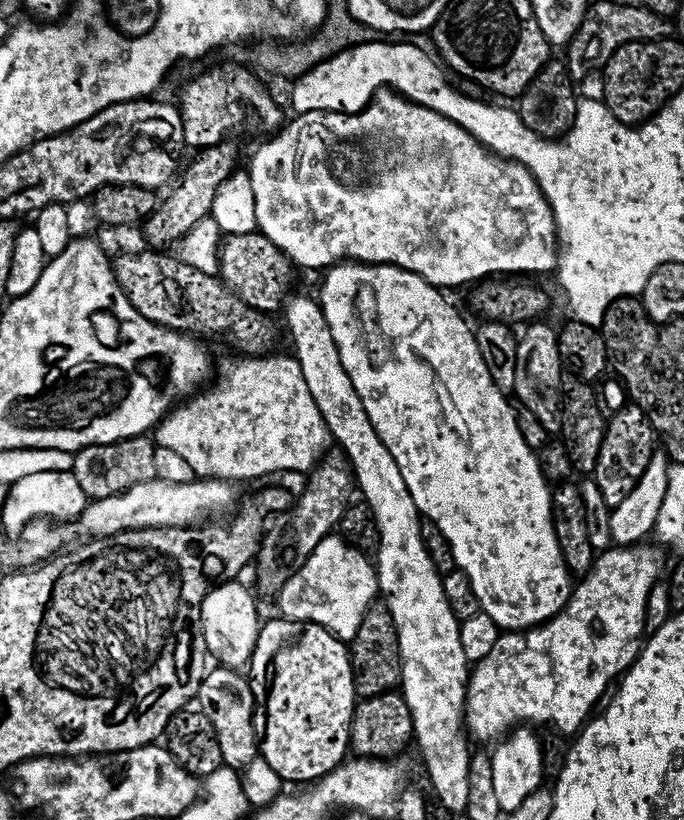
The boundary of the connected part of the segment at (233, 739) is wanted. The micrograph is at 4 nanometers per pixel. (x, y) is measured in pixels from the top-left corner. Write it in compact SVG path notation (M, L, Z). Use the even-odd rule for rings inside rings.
M213 667L200 683L198 708L214 726L224 764L235 770L245 769L258 756L252 685L247 675L234 668Z

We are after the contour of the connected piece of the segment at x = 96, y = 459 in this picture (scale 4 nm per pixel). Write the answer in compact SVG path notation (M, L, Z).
M148 434L131 436L109 444L91 444L73 455L71 472L74 478L78 478L78 486L82 486L89 501L110 498L114 494L130 490L130 486L138 486L138 482L157 479L154 462L156 450L153 437Z

